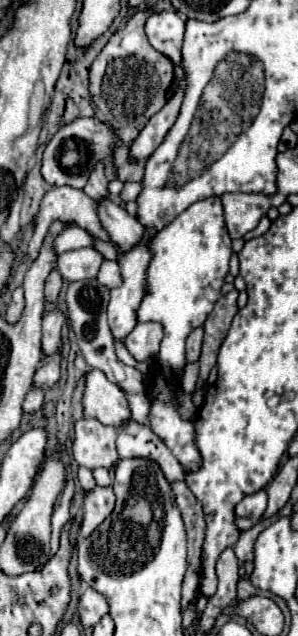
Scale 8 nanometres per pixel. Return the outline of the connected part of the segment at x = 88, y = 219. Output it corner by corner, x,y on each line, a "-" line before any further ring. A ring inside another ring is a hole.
69,185
51,187
41,201
39,217
35,221
35,233
29,241
29,249
27,249
29,263
37,259
37,253
49,231
49,225
55,219
75,221
79,227
83,227
91,235
95,235
103,241
109,241
109,235
105,233
105,229
99,223
99,217
95,211
95,201
89,195
85,195
83,189
73,189

